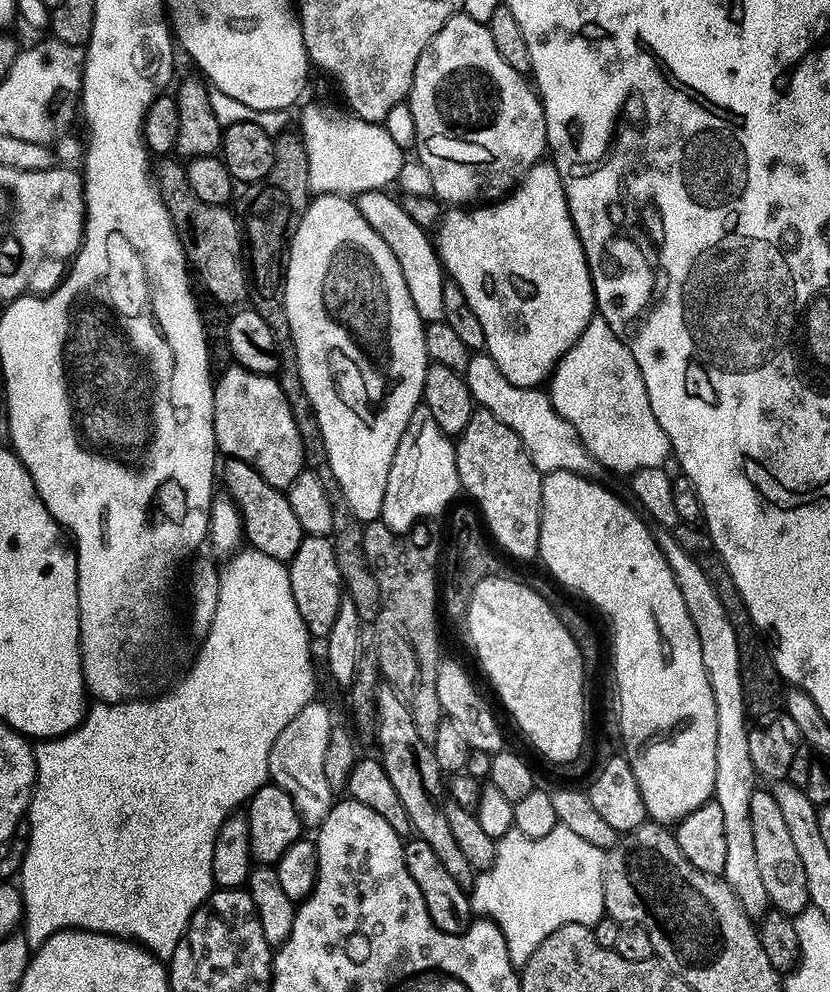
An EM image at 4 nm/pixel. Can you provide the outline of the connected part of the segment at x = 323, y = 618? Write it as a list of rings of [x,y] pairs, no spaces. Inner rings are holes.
[[[305,535],[294,558],[287,561],[290,589],[293,591],[294,606],[302,614],[302,622],[308,627],[309,637],[327,638],[338,617],[340,601],[345,599],[344,580],[340,577],[335,547],[328,536]]]

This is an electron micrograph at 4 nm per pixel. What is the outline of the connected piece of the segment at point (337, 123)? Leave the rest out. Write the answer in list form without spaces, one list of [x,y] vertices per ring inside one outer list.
[[[310,102],[300,112],[298,130],[306,146],[307,182],[311,193],[356,196],[370,190],[385,189],[390,182],[395,183],[399,179],[406,154],[381,123],[368,123]]]

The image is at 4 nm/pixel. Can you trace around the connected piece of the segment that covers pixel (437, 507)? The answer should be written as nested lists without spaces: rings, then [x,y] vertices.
[[[416,408],[402,434],[402,442],[398,442],[394,462],[386,478],[380,519],[392,532],[407,534],[419,520],[446,511],[448,503],[461,492],[453,437],[447,436],[442,426],[434,422],[434,414],[430,414],[428,408]]]

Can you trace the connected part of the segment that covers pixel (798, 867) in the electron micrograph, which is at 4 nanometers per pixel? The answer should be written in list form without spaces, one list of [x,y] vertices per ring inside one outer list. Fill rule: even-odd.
[[[758,790],[750,798],[750,826],[754,828],[754,854],[758,857],[758,871],[766,886],[769,905],[775,911],[794,918],[810,904],[806,890],[806,870],[802,870],[802,861],[794,851],[790,830],[786,830],[782,810],[778,810],[778,802],[774,802],[771,791]]]

